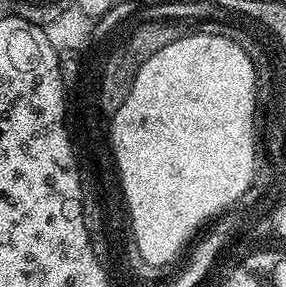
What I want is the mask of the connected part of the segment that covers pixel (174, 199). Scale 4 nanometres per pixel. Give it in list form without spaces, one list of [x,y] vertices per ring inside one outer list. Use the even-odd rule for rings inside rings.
[[[189,33],[182,37],[181,40],[174,41],[166,45],[165,48],[158,49],[154,53],[152,63],[147,63],[144,71],[138,72],[136,79],[136,88],[130,89],[130,98],[128,103],[123,101],[121,108],[113,115],[111,127],[111,152],[116,162],[116,169],[119,172],[119,186],[122,188],[123,202],[126,204],[126,215],[130,220],[130,229],[132,225],[132,235],[136,238],[134,251],[140,255],[144,261],[149,262],[152,266],[167,268],[171,259],[176,254],[183,252],[190,244],[188,231],[192,231],[192,227],[196,227],[196,223],[200,223],[200,219],[204,219],[204,215],[212,215],[212,211],[220,211],[220,207],[224,207],[224,203],[228,203],[228,199],[236,199],[236,195],[240,195],[240,191],[244,191],[244,183],[248,183],[248,175],[252,175],[252,131],[248,131],[248,127],[252,127],[252,67],[248,67],[248,59],[244,59],[244,55],[240,55],[238,47],[232,47],[234,41],[228,40],[222,36],[208,36],[206,34]]]

